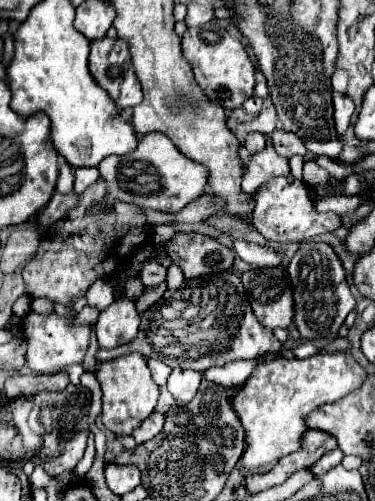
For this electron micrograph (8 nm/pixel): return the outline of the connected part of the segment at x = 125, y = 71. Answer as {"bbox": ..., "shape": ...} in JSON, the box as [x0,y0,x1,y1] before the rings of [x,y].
{"bbox":[90,39,142,109],"shape":[[[98,39],[90,43],[90,73],[102,85],[118,109],[142,103],[142,87],[132,71],[130,47],[122,39]]]}

